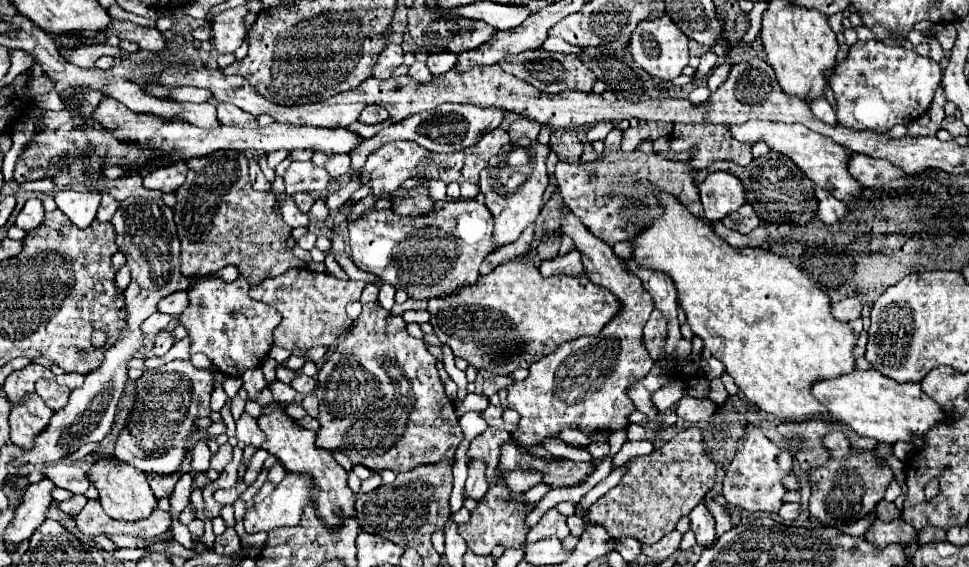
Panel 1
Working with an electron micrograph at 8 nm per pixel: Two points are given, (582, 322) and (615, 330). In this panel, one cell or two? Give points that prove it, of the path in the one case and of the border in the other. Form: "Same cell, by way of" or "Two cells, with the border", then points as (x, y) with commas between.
Two cells, with the border (555, 351), (561, 344), (578, 339), (578, 337), (598, 336), (602, 329), (622, 310), (620, 300), (605, 287), (602, 287)

